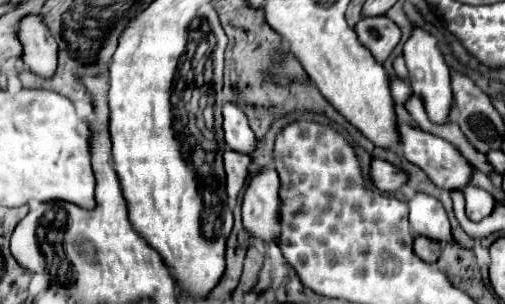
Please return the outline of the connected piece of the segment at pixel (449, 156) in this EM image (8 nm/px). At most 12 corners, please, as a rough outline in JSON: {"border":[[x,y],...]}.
{"border":[[399,124],[403,156],[431,182],[461,190],[473,166],[447,140]]}

